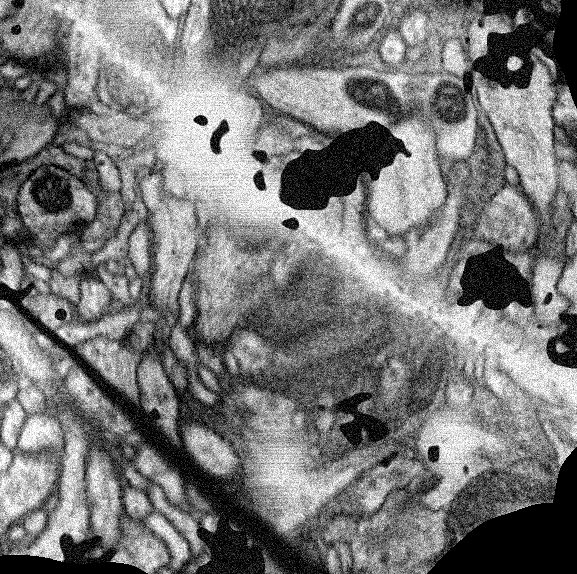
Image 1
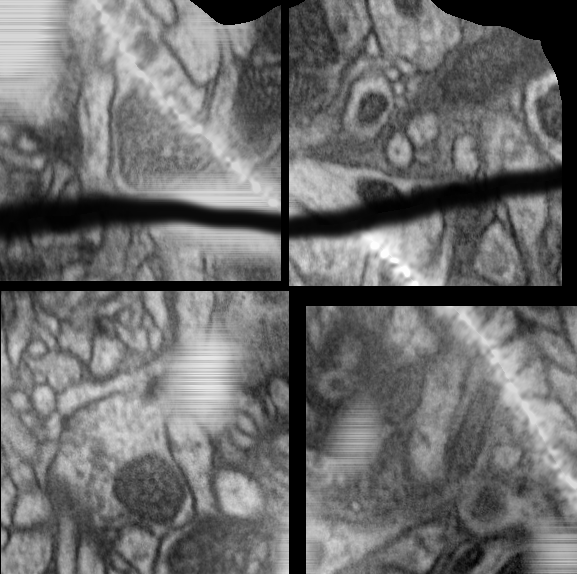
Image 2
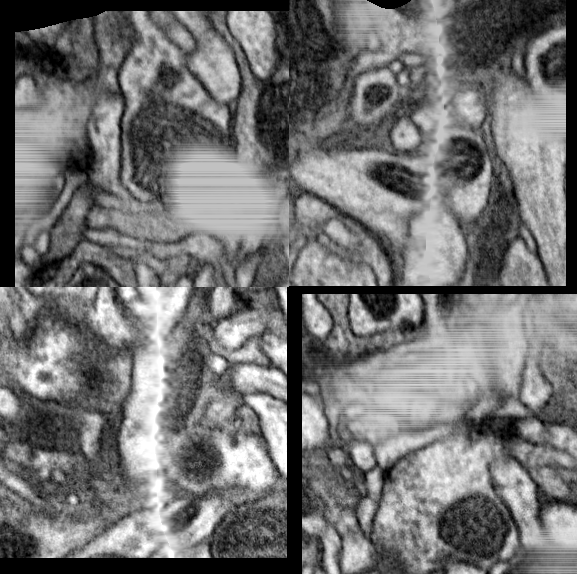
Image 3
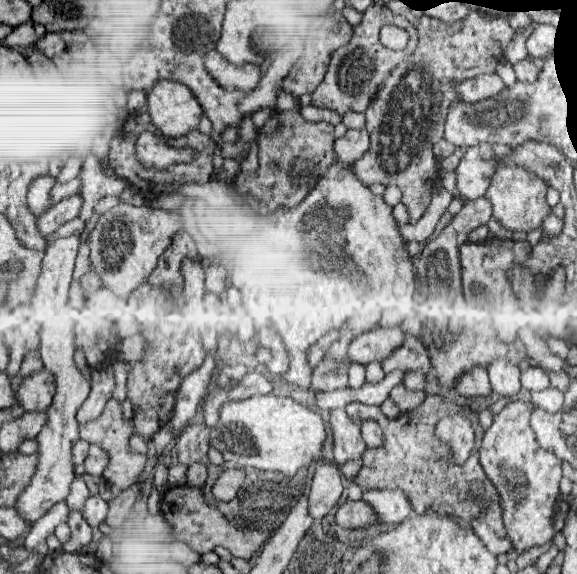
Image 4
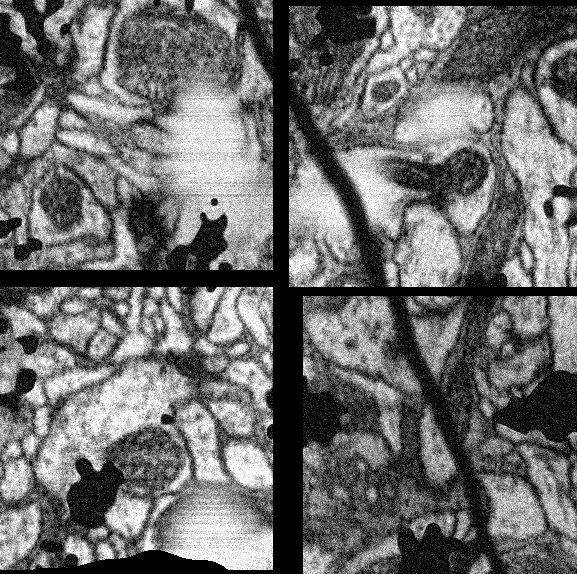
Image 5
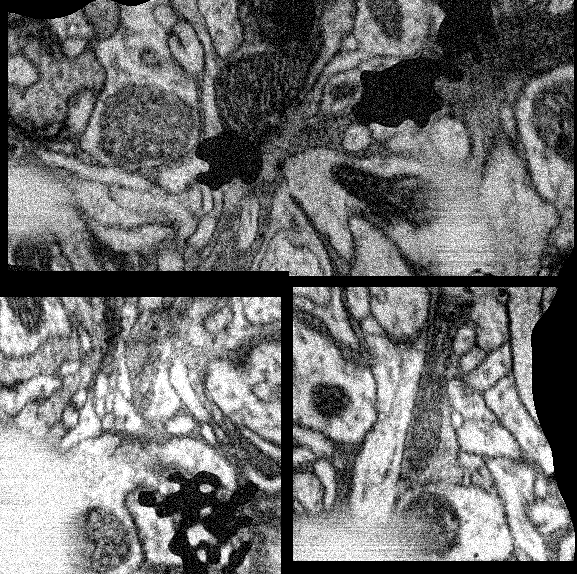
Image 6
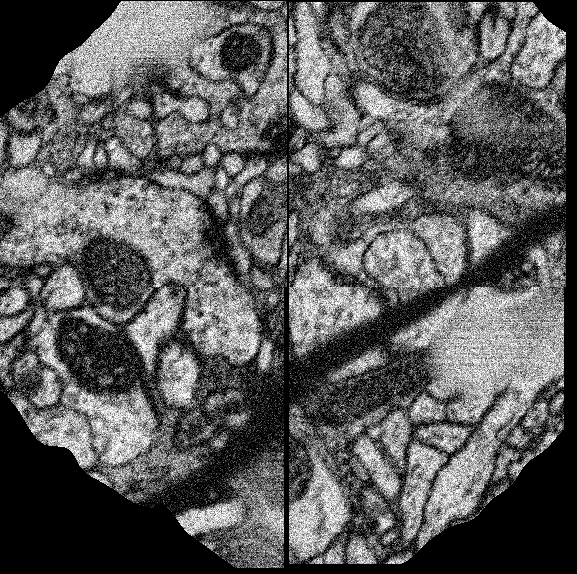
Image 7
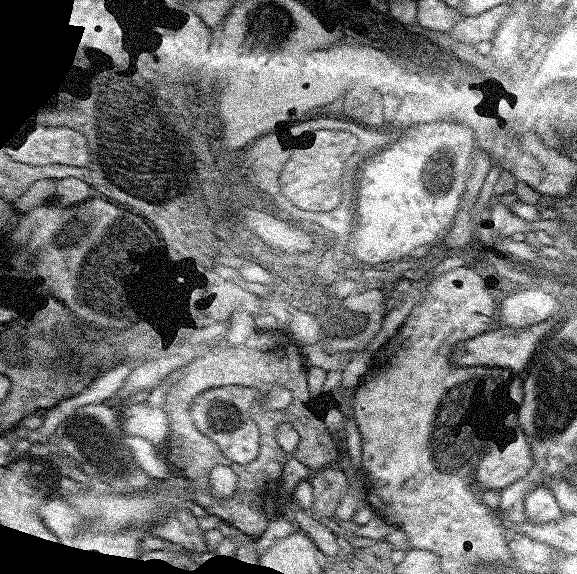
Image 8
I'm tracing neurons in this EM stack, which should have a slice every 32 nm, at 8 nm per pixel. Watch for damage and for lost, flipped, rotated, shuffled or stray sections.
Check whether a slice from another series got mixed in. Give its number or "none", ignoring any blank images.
4

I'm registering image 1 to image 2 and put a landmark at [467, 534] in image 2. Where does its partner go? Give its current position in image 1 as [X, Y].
[423, 463]

